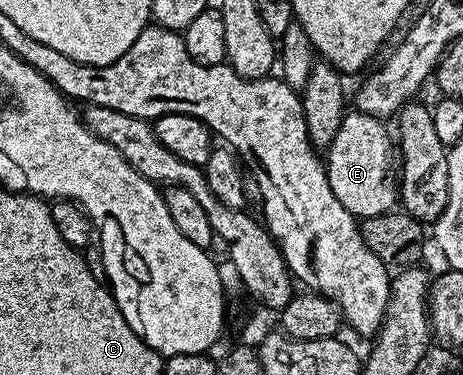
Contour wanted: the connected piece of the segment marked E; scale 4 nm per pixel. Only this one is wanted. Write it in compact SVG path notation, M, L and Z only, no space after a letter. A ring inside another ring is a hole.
M359 113L345 114L342 125L338 129L338 133L334 133L334 141L326 149L326 170L328 172L328 184L330 185L330 189L334 189L334 197L338 197L338 201L342 201L344 208L348 210L348 212L350 212L352 215L359 217L361 220L372 218L375 215L391 212L398 203L398 183L395 178L392 180L392 147L394 151L394 143L393 140L392 143L390 140L388 140L388 131L384 127L387 126L385 126L381 120L370 117L369 115L362 115Z

